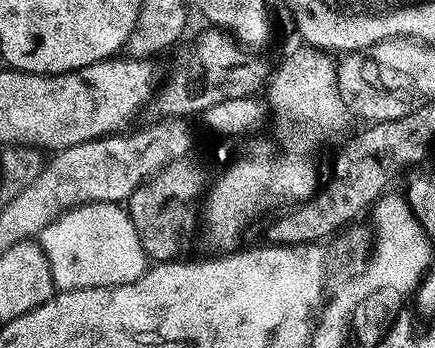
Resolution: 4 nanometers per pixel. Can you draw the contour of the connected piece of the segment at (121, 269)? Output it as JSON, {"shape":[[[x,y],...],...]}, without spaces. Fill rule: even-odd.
{"shape":[[[83,203],[81,207],[71,207],[42,230],[40,242],[58,291],[134,283],[148,270],[146,251],[129,210],[116,203]]]}

